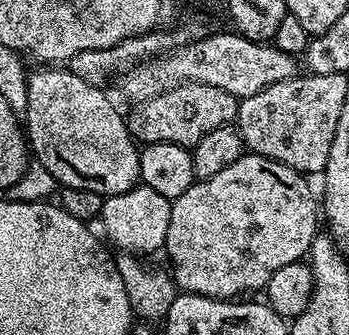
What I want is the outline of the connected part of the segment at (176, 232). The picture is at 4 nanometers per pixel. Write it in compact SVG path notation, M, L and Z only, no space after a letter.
M245 152L234 163L222 167L222 171L218 171L218 175L197 180L196 184L190 187L190 191L186 191L186 195L178 195L178 199L172 202L172 210L170 211L170 231L166 231L166 243L163 252L168 253L168 261L172 264L170 276L175 284L186 293L197 293L203 297L218 297L221 299L240 299L245 295L255 294L252 293L255 289L263 290L267 287L274 271L279 271L281 267L286 267L290 263L301 260L312 248L312 241L318 235L318 229L316 229L318 197L315 192L312 194L308 181L309 178L305 174L294 171L269 157L259 157L257 153L250 152Z

